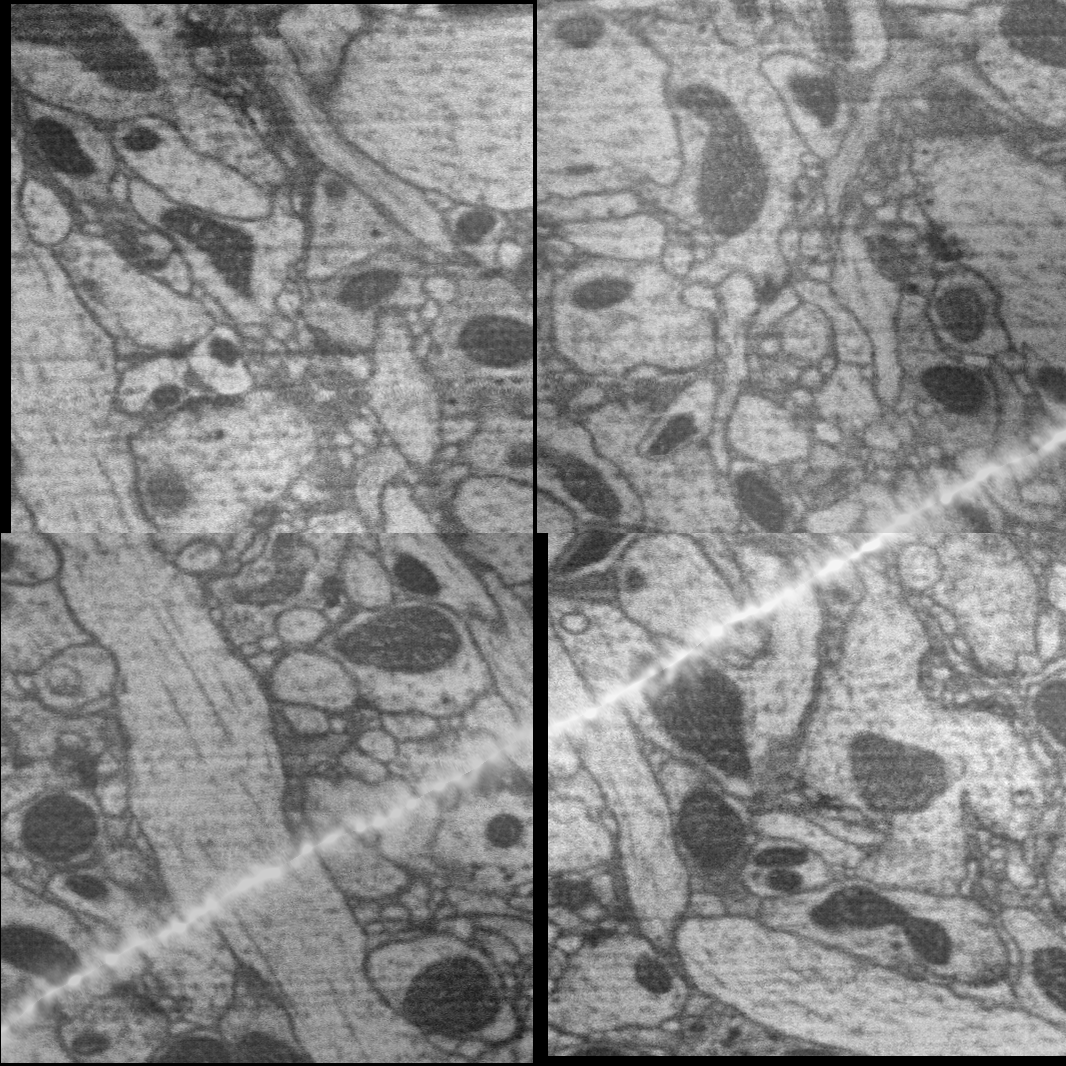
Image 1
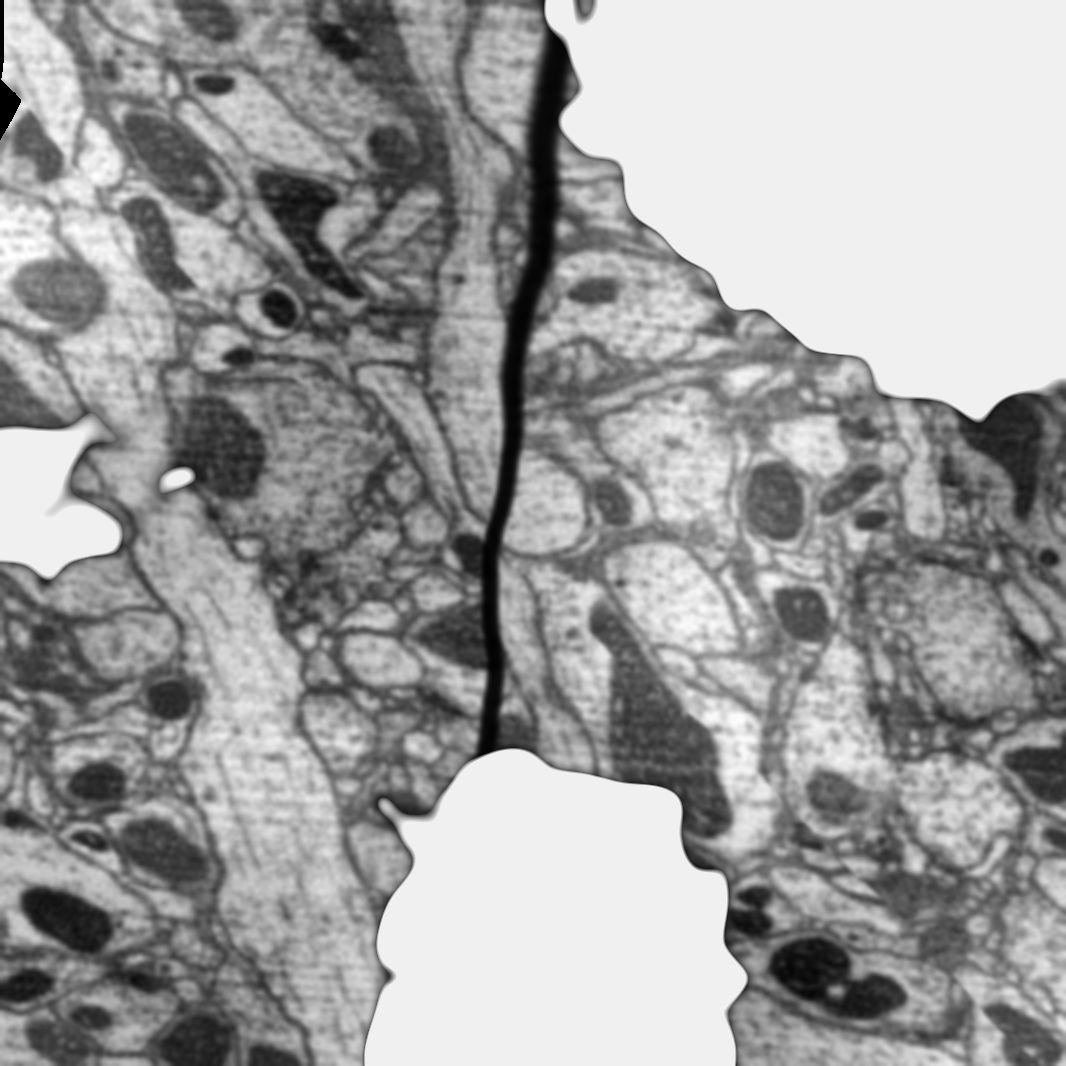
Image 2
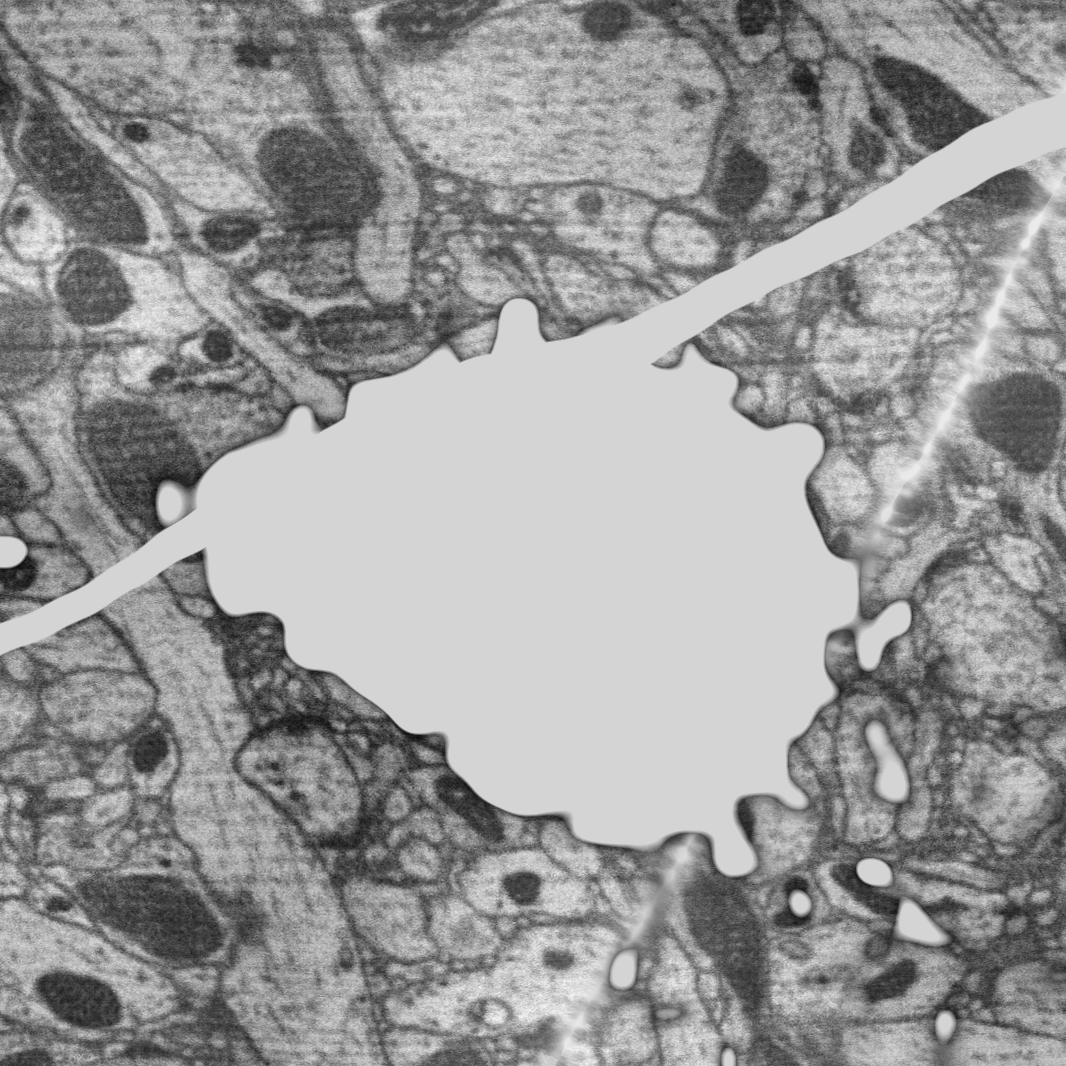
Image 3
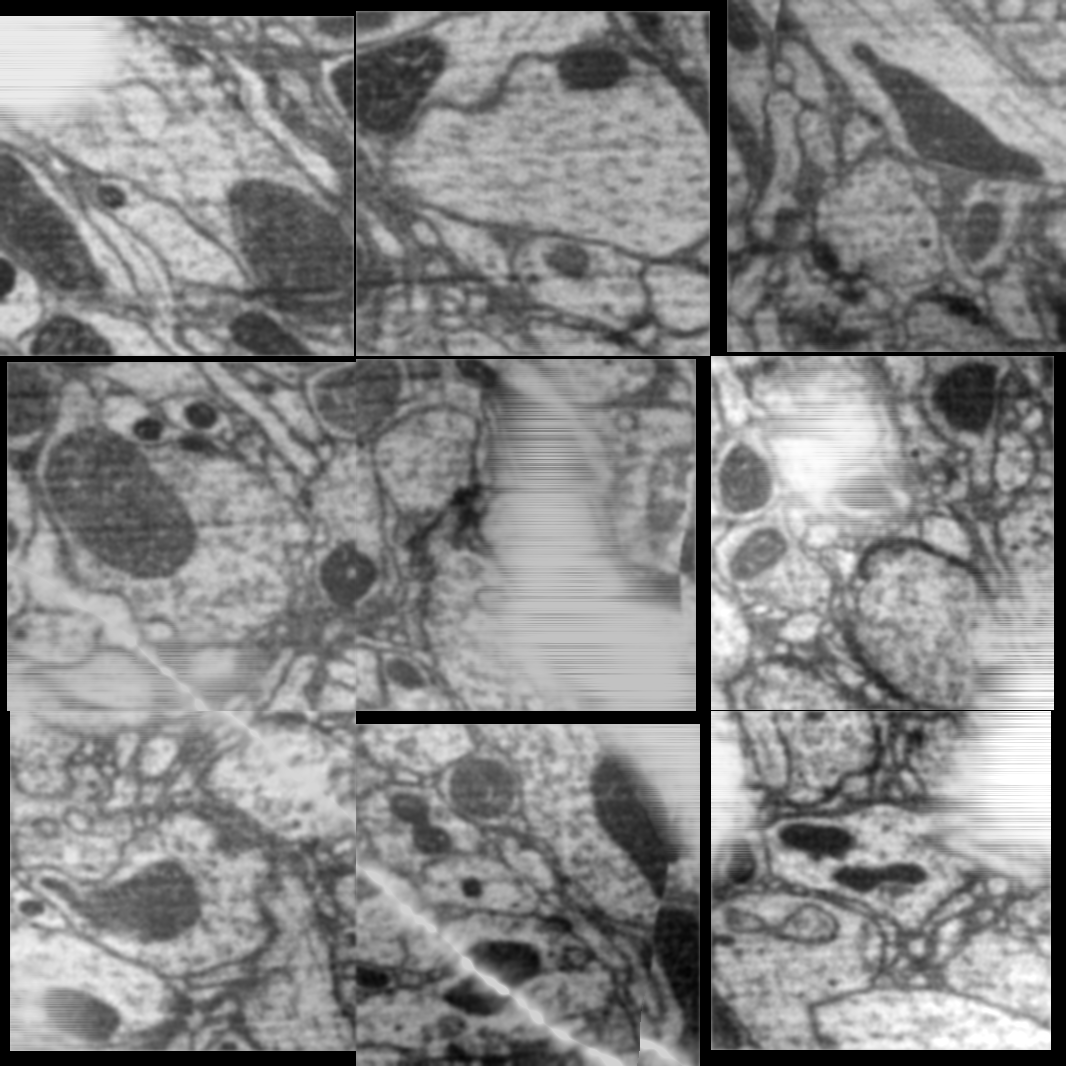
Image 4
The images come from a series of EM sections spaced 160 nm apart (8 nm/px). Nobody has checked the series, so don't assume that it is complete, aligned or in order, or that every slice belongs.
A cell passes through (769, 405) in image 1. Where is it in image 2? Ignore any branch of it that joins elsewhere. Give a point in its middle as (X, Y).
(815, 444)

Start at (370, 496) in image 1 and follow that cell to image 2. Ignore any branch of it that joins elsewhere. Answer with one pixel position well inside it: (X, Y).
(427, 528)

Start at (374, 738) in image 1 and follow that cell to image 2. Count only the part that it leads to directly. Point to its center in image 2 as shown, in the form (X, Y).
(419, 746)

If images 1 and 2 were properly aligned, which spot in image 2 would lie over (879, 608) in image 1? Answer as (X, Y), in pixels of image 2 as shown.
(840, 637)

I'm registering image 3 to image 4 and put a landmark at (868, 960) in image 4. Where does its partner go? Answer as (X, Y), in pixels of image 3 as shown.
(931, 1000)

